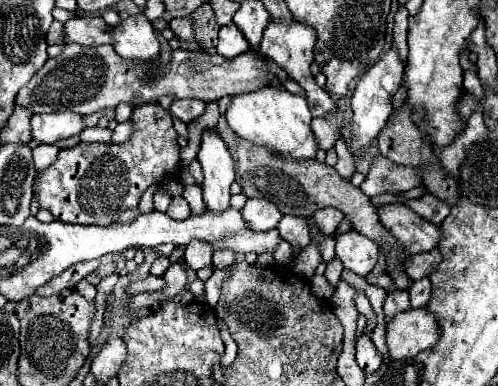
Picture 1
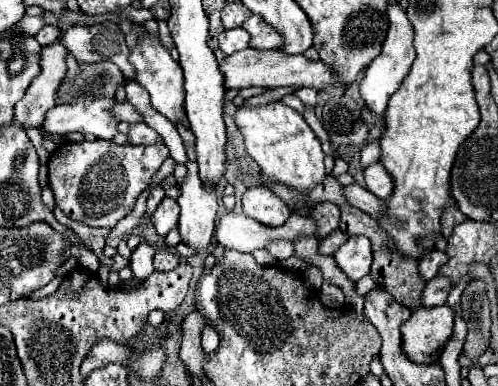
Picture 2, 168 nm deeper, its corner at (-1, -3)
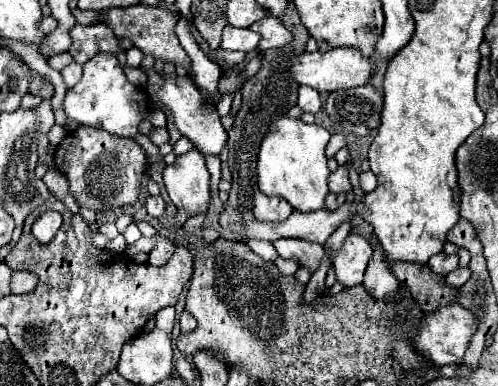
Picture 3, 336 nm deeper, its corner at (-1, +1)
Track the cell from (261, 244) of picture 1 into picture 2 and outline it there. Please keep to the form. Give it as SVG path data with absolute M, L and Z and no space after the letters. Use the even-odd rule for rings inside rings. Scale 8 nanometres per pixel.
M271 240L271 244L267 244L265 250L277 260L287 260L289 256L293 256L293 244L289 240Z

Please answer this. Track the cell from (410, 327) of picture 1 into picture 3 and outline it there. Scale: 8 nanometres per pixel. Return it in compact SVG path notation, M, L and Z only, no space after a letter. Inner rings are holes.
M449 304L445 308L431 312L431 314L425 314L425 318L417 330L417 336L415 336L415 346L435 366L445 366L445 364L459 366L463 362L463 354L467 350L467 344L475 336L477 328L479 328L479 320L475 320L467 308L463 308L461 304Z

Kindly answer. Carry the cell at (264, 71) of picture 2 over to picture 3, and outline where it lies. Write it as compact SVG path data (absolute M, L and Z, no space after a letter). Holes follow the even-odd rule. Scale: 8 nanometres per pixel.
M333 48L329 52L305 52L297 56L291 64L291 74L299 84L311 86L317 92L335 92L341 88L355 88L355 86L365 86L371 76L375 74L375 62L371 58L365 58L357 48Z

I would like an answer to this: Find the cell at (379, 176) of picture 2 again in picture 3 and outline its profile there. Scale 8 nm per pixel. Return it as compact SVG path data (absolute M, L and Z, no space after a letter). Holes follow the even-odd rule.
M369 170L369 172L361 172L361 174L359 174L359 186L361 186L363 192L375 190L375 188L377 188L377 178L375 178L375 174L373 174L371 170Z

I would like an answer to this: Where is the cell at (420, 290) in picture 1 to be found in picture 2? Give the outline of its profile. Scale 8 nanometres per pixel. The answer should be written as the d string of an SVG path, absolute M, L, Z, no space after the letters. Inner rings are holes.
M437 276L437 278L429 280L429 282L425 284L425 290L421 292L421 302L423 302L423 306L429 306L429 308L431 308L431 306L441 306L441 304L445 304L451 288L453 288L453 286L451 286L451 282L449 282L447 278Z

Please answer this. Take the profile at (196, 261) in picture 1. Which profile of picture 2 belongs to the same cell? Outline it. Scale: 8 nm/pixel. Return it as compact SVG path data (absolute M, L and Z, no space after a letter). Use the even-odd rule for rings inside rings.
M187 162L187 178L179 186L179 232L183 244L193 248L197 254L211 248L211 238L215 230L217 216L217 196L215 190L203 186L197 170L197 162Z

